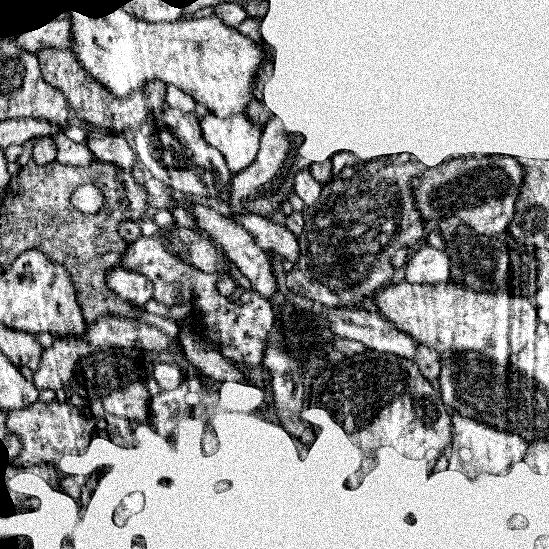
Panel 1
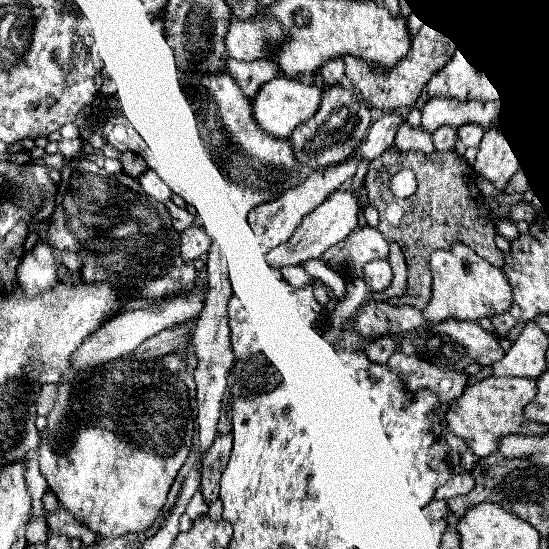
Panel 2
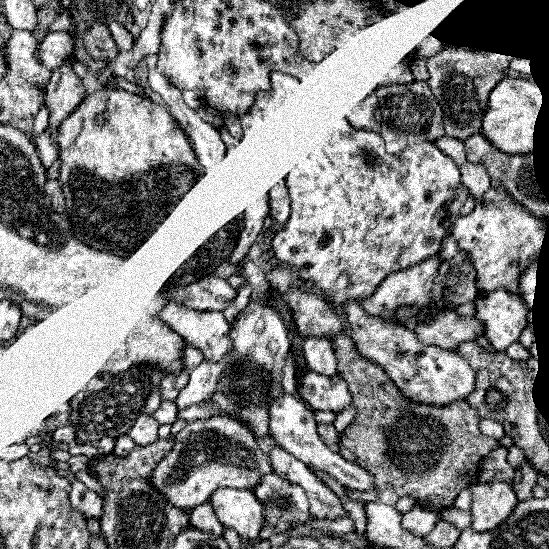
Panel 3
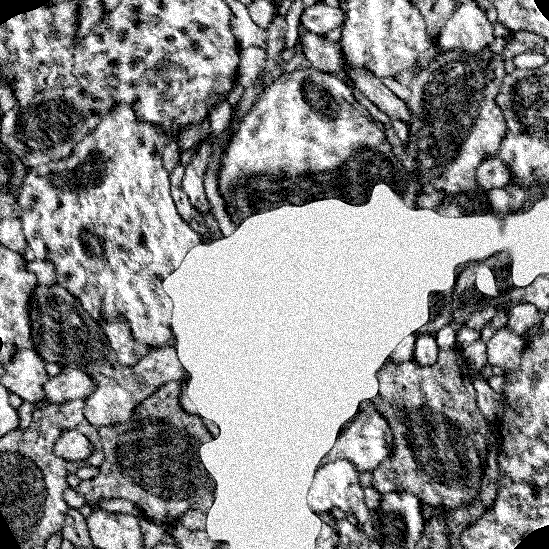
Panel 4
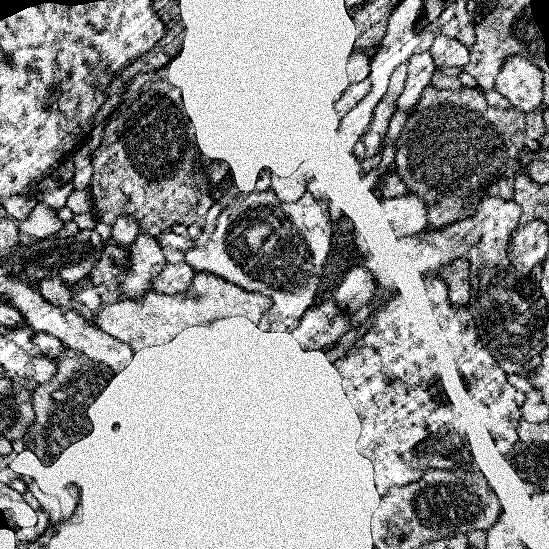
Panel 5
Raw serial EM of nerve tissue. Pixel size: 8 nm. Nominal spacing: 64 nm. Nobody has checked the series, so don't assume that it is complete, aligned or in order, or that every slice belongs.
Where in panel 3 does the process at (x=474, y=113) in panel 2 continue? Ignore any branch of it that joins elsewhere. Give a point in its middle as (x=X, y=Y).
(x=381, y=528)

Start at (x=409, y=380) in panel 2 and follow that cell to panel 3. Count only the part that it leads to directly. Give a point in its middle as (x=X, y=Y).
(x=408, y=286)

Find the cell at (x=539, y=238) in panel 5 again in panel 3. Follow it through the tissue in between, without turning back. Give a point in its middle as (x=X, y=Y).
(x=446, y=329)

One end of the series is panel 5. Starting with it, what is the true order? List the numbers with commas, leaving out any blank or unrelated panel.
5, 4, 3, 2, 1

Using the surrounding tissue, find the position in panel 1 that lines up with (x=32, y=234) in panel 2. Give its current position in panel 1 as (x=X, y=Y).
(x=441, y=233)

